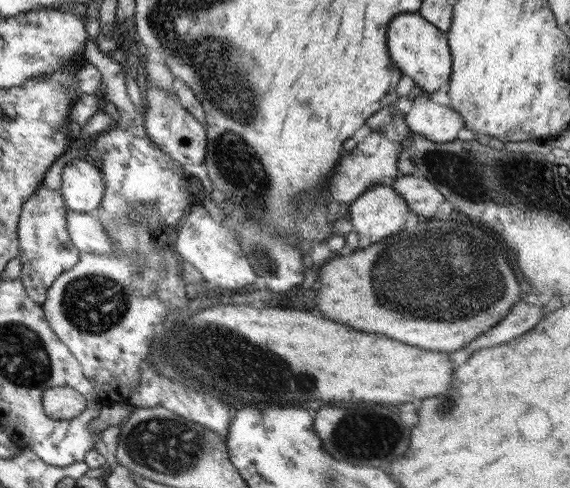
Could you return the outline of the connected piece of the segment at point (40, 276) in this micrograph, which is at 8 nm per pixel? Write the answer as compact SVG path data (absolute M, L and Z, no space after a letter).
M41 186L23 204L16 234L18 235L19 259L22 263L21 281L27 296L42 305L46 300L47 290L51 284L69 271L78 261L80 251L67 232L66 206L59 190Z

